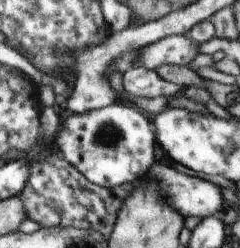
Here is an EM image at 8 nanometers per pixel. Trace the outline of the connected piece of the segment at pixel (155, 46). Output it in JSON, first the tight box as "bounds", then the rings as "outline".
{"bounds":[135,35,198,71],"outline":[[[174,35],[143,46],[135,64],[153,71],[162,65],[189,66],[198,54],[196,42],[188,40],[188,35]]]}

